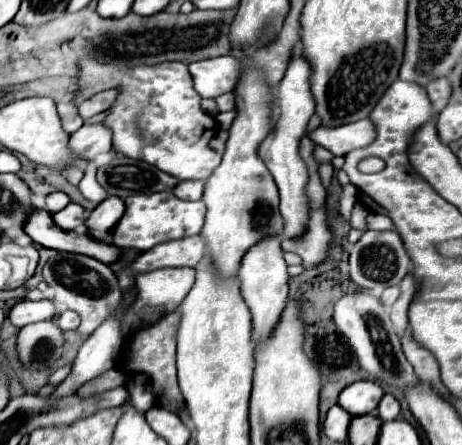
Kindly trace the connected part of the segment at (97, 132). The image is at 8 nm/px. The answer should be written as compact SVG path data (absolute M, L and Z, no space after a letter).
M105 122L83 124L75 134L71 134L71 150L85 160L93 160L97 154L109 152L113 142L111 128Z

